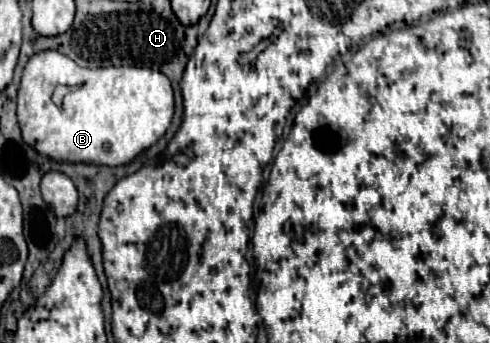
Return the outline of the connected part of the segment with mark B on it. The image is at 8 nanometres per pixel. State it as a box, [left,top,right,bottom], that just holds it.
[17,50,175,164]

